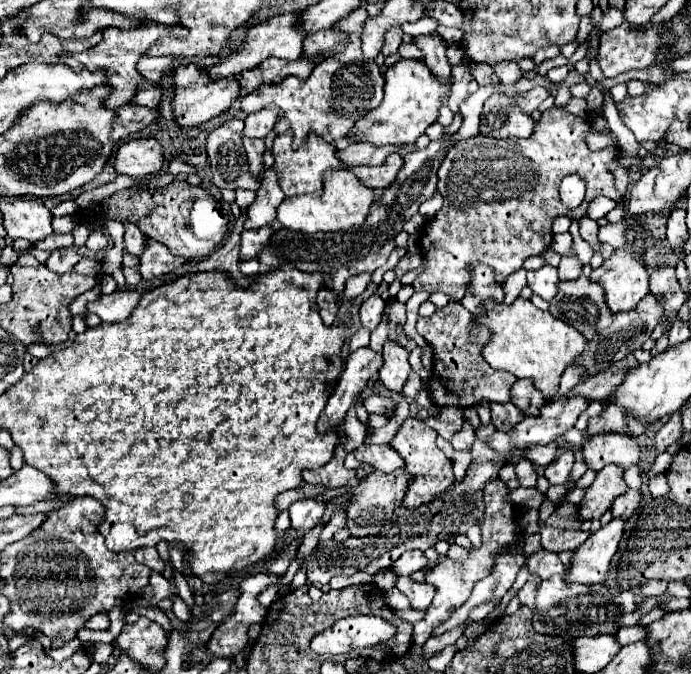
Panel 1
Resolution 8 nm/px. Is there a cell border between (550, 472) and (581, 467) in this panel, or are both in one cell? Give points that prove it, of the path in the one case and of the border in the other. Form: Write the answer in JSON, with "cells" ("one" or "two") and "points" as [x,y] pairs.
{"cells":"two","points":[[570,482],[572,470],[576,461],[574,447]]}

